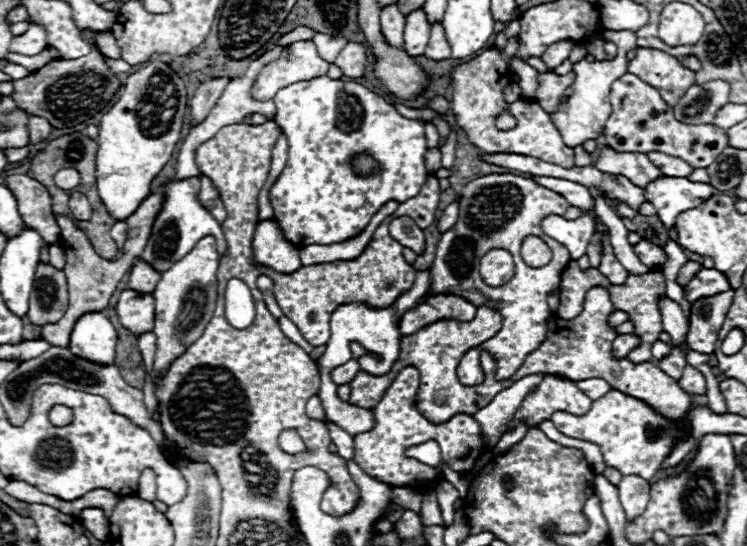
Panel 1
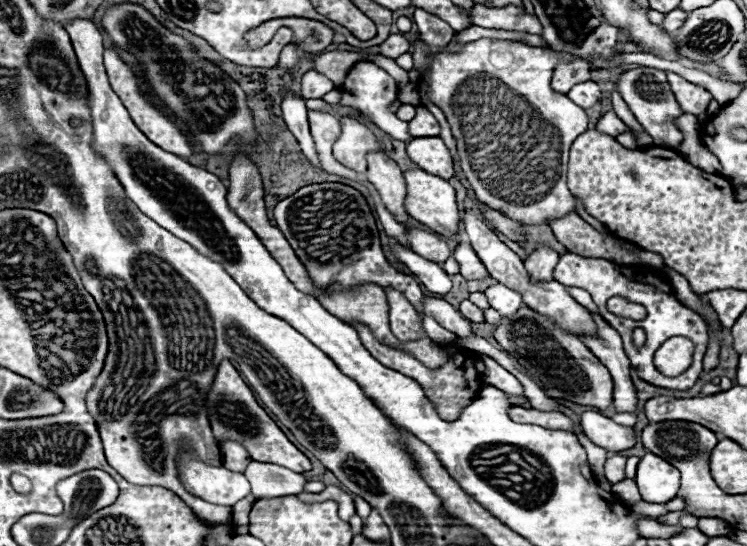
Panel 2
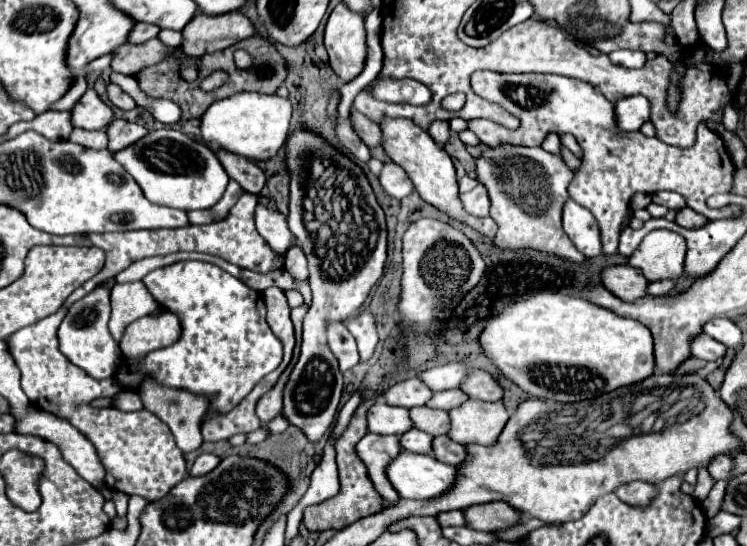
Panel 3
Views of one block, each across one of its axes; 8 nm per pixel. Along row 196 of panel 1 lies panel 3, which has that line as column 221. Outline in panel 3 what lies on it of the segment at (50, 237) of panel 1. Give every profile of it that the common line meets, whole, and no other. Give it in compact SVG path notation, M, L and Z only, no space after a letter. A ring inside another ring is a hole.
M232 12L222 16L198 14L182 30L182 34L184 34L182 42L184 52L192 56L202 56L234 46L236 42L256 34L256 30L242 12Z

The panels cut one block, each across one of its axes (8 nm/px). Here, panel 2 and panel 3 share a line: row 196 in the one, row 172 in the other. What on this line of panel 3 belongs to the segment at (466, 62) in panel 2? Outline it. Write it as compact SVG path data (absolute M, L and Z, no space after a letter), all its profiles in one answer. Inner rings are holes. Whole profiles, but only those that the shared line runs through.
M500 146L484 152L482 158L476 160L478 180L488 188L490 196L490 216L498 224L498 232L494 244L506 250L538 250L546 254L554 254L572 262L584 262L586 256L576 250L576 246L566 238L560 226L560 210L568 198L568 184L574 178L574 172L564 164L562 158L544 152L542 148L516 148L516 146Z

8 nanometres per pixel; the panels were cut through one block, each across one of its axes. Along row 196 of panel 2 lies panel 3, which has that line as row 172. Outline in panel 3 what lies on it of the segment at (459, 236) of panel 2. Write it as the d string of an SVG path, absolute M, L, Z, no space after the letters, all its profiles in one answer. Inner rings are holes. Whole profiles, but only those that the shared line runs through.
M388 118L388 122L382 122L382 132L384 132L384 150L386 154L392 158L392 162L396 162L398 166L404 168L404 172L408 174L408 178L412 180L416 192L420 194L422 200L426 200L430 206L434 206L436 210L444 212L448 218L464 222L466 226L474 228L476 232L480 232L486 238L494 238L496 236L496 222L488 216L488 218L476 218L476 216L468 216L468 214L460 214L460 196L458 196L458 180L456 180L456 170L452 164L452 158L446 154L446 150L436 144L432 140L432 136L424 130L420 130L420 126L416 126L414 122L408 122L406 118Z

